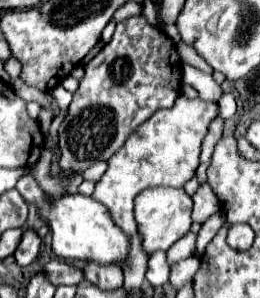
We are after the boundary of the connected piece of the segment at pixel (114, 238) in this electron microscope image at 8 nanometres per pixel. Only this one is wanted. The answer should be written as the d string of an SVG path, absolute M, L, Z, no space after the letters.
M26 173L16 183L18 193L28 201L42 209L42 215L52 229L52 249L60 259L72 261L92 261L96 265L116 265L120 269L126 267L130 257L130 237L112 221L108 209L96 203L92 197L86 195L66 195L58 201L44 201L44 191L36 185L34 177Z

